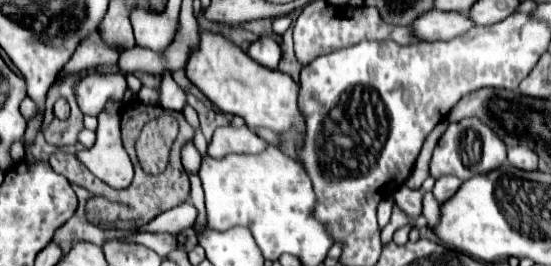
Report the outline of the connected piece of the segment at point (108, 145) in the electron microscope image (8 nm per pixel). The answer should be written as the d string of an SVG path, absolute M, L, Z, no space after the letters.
M109 106L105 114L99 114L99 126L97 126L97 138L95 144L89 150L81 150L75 156L89 168L93 176L99 178L105 184L115 189L124 189L133 180L133 164L121 144L121 134L119 134L119 106Z

